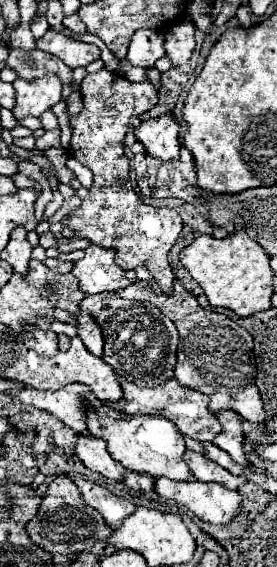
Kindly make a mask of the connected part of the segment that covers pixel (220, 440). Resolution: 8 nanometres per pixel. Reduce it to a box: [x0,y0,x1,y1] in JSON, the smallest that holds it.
[212,411,250,467]

